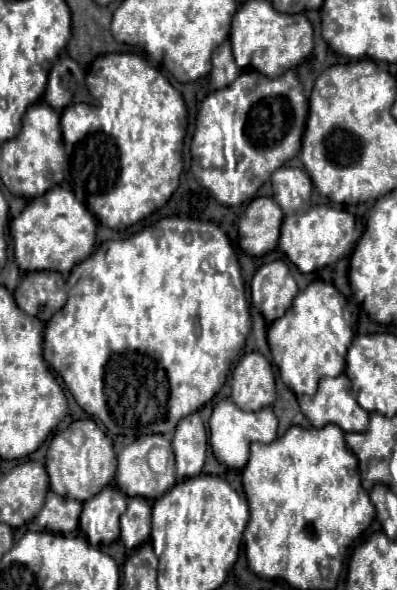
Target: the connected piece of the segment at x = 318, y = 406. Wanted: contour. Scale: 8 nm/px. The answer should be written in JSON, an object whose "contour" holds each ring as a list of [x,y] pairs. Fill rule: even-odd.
{"contour":[[[346,375],[320,379],[314,395],[300,397],[300,409],[314,427],[336,423],[346,433],[368,429],[370,415],[356,403]]]}

